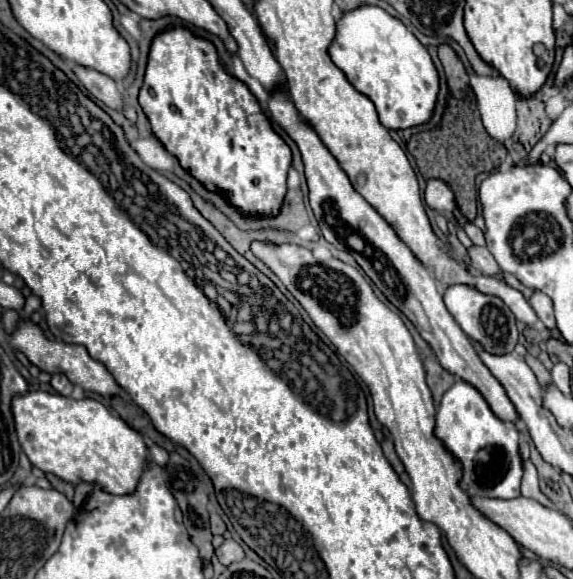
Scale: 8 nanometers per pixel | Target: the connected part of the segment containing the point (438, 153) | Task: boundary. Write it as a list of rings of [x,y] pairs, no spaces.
[[[442,44],[442,46],[438,46],[438,56],[440,56],[440,62],[444,64],[446,80],[452,82],[452,86],[456,86],[456,90],[452,90],[452,94],[448,96],[448,104],[442,114],[440,126],[434,130],[414,134],[408,142],[408,150],[414,156],[418,170],[424,178],[440,178],[440,180],[448,182],[448,186],[452,188],[452,192],[456,196],[458,210],[466,216],[468,222],[474,222],[476,198],[478,198],[474,178],[480,172],[496,170],[506,160],[506,148],[504,148],[504,144],[490,138],[490,134],[484,130],[484,126],[480,122],[480,112],[476,108],[476,98],[470,92],[470,86],[464,86],[464,82],[460,82],[460,78],[464,78],[466,70],[464,70],[464,64],[458,58],[458,54],[448,44]]]

